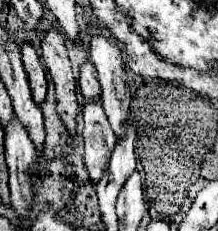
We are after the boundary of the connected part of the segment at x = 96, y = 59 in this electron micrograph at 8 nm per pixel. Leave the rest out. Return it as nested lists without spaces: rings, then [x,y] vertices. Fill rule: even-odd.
[[[104,37],[90,39],[90,59],[98,69],[98,79],[102,85],[102,107],[112,125],[116,141],[124,137],[124,125],[128,121],[130,109],[130,89],[126,83],[126,71],[122,63],[122,53]]]

